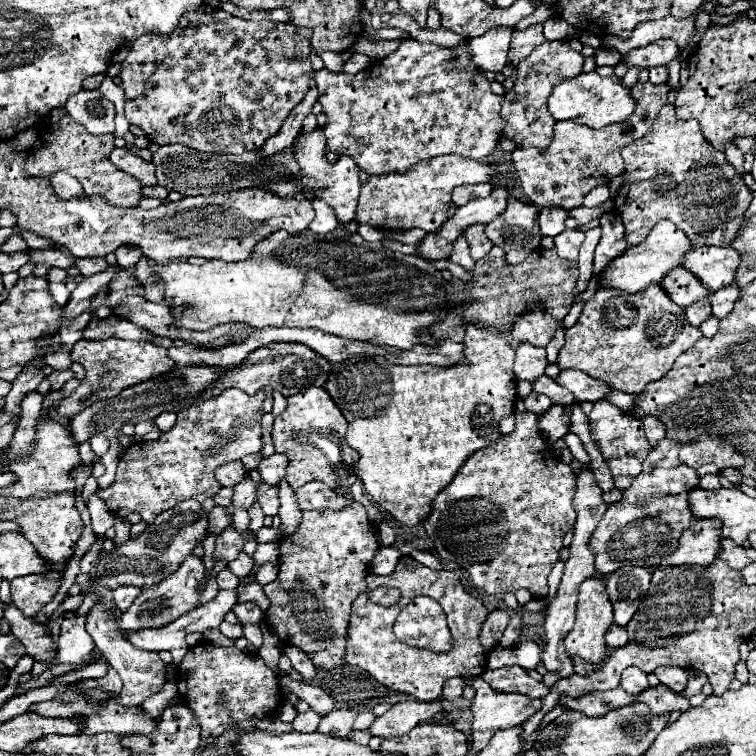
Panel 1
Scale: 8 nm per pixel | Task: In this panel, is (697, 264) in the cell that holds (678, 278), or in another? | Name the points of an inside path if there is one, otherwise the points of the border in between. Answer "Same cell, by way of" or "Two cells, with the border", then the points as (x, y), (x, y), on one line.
Two cells, with the border (681, 265), (688, 272), (697, 276), (698, 280), (701, 280), (702, 284), (705, 284), (711, 293)

